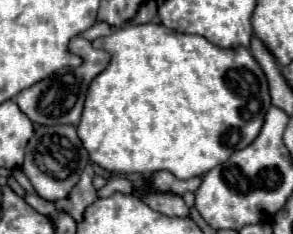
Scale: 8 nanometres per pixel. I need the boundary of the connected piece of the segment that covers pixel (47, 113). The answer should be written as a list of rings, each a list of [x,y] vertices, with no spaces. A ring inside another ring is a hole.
[[[74,37],[68,45],[68,51],[82,57],[80,67],[60,71],[58,75],[52,75],[52,77],[40,81],[40,83],[36,83],[16,95],[16,105],[22,109],[22,113],[26,113],[30,117],[32,123],[38,123],[38,125],[78,125],[88,85],[98,73],[102,73],[106,69],[108,61],[110,61],[110,55],[106,51],[94,49],[92,43],[82,37]]]

